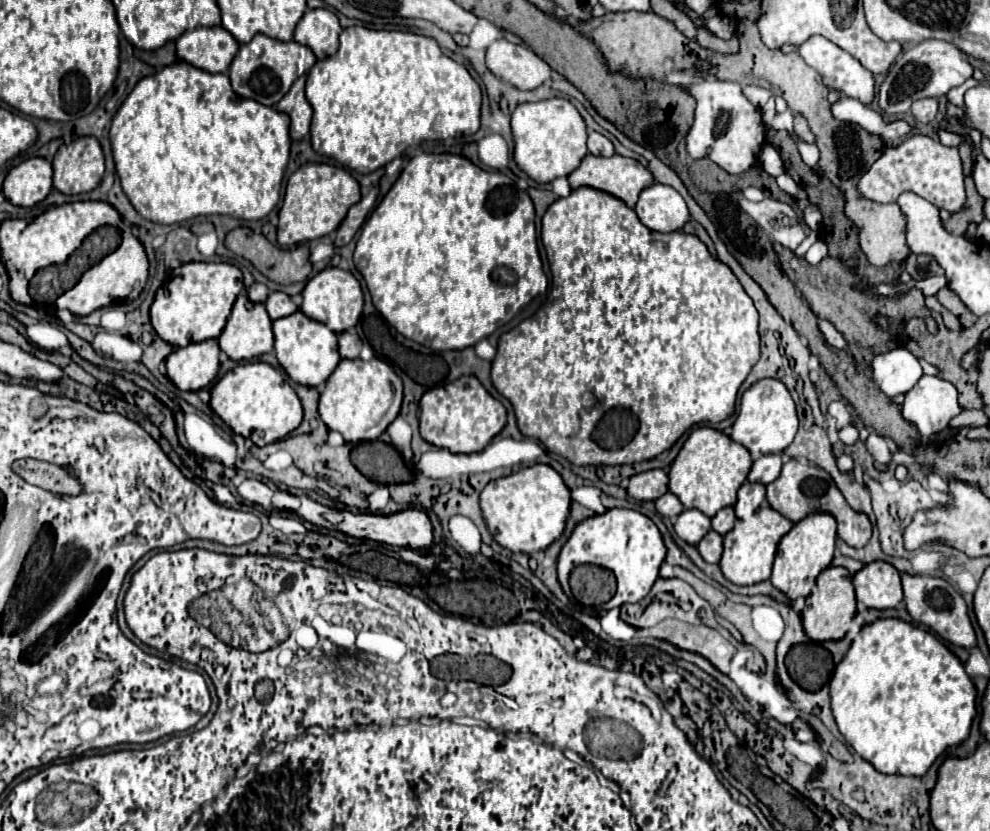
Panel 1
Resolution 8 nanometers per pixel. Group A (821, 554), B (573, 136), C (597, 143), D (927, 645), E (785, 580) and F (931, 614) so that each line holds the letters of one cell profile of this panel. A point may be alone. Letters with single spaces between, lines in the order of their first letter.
A E
B
C
D
F

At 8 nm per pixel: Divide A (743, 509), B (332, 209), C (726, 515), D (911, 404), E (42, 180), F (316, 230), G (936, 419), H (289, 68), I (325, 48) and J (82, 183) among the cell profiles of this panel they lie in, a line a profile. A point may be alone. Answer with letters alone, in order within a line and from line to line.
A
B F
C
D G
E
H
I
J

